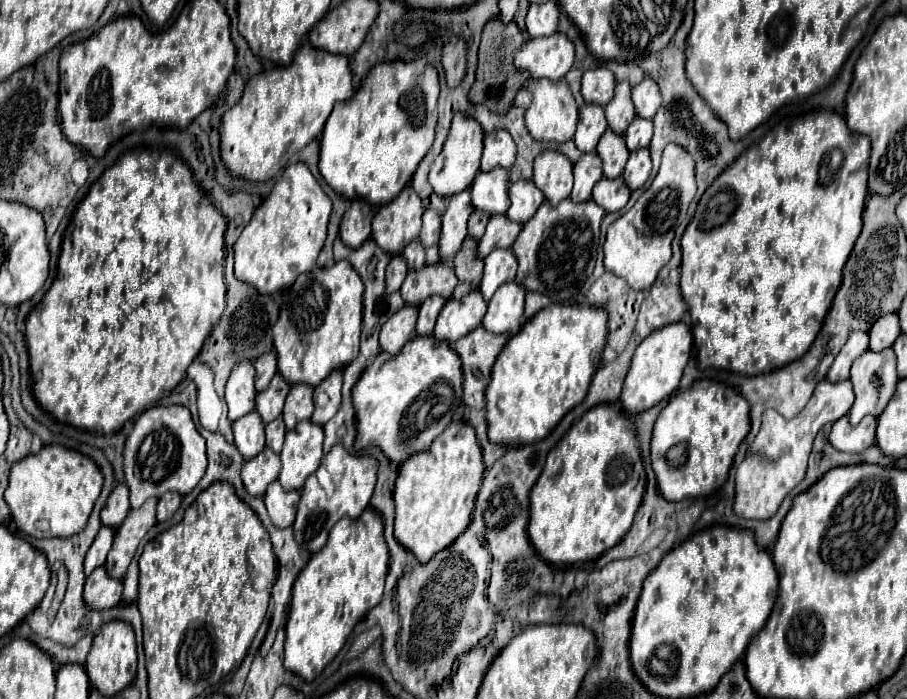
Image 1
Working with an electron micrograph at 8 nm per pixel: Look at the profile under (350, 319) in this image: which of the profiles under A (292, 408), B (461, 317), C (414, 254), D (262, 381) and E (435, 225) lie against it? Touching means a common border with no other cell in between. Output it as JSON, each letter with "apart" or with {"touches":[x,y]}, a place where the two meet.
{"A":{"touches":[303,382]},"B":"apart","C":"apart","D":{"touches":[276,360]},"E":"apart"}

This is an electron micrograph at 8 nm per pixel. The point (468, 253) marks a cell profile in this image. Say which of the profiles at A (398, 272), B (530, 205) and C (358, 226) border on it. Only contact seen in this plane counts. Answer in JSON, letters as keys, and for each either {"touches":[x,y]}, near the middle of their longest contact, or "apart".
{"A":"apart","B":"apart","C":"apart"}

